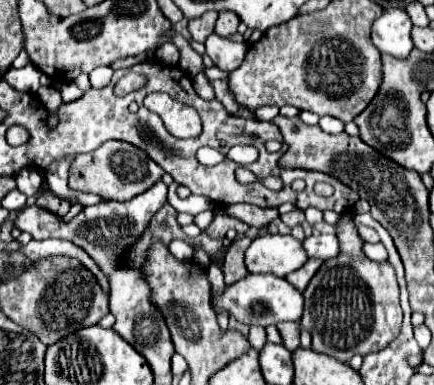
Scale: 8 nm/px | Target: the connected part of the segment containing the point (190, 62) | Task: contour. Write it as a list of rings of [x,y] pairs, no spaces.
[[[175,33],[175,39],[173,39],[171,43],[175,43],[175,45],[179,47],[179,51],[181,51],[181,61],[179,61],[179,63],[181,63],[181,69],[183,69],[185,73],[189,73],[191,77],[195,77],[197,73],[203,71],[201,55],[195,53],[195,51],[189,47],[187,39],[183,39],[179,33]]]

